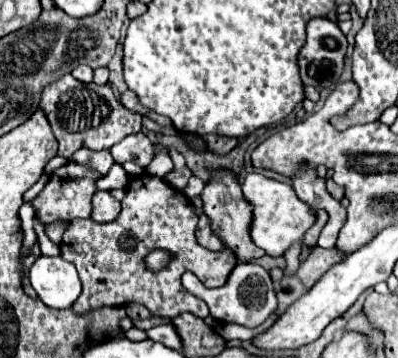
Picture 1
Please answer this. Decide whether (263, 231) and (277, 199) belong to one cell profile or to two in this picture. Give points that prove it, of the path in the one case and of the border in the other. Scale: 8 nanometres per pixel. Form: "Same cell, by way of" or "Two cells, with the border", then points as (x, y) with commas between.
Same cell, by way of (266, 214)

